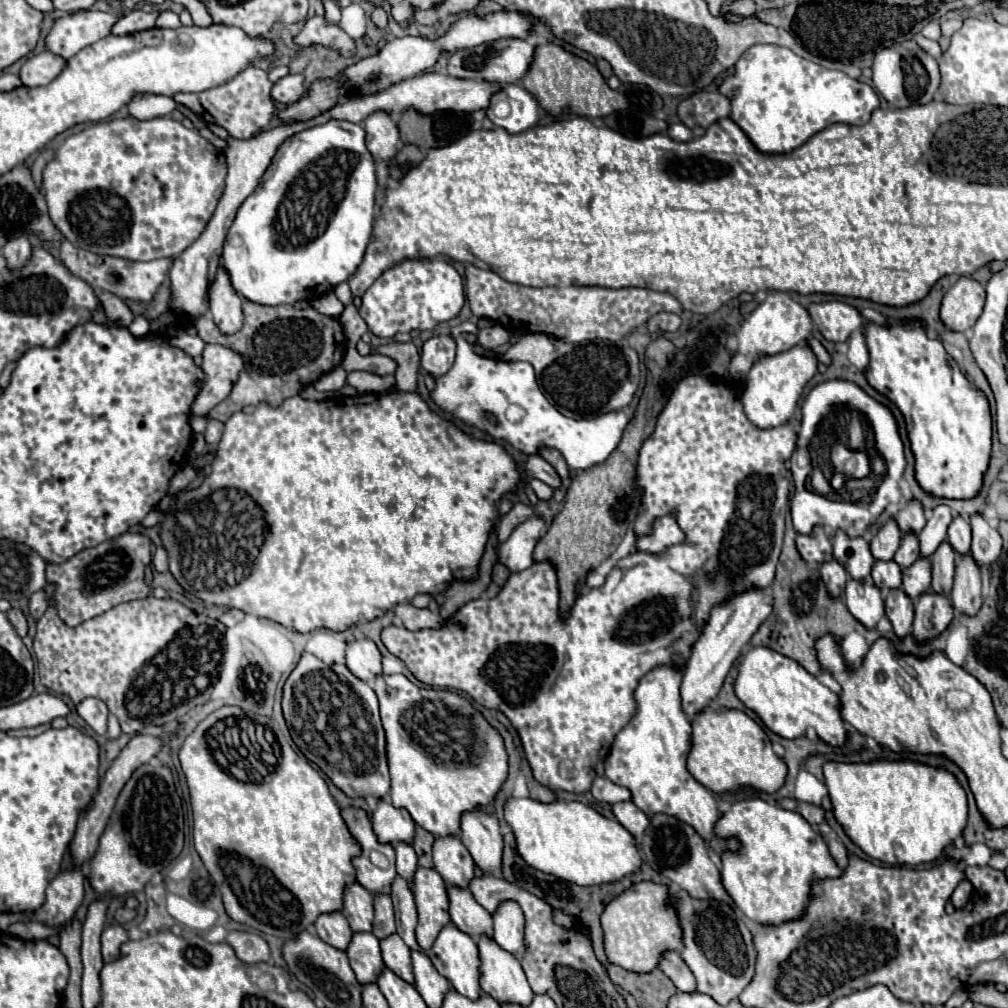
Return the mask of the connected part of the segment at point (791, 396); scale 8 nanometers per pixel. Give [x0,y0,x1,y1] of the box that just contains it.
[742,343,818,429]

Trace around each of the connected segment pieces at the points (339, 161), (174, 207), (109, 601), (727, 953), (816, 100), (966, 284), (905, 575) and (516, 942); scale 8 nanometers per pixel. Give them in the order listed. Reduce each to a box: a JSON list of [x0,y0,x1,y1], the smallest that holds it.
[[222,121,376,305],[42,117,224,261],[46,533,150,627],[674,889,756,1005],[718,45,878,155],[940,277,984,331],[902,559,930,599],[494,901,524,953]]

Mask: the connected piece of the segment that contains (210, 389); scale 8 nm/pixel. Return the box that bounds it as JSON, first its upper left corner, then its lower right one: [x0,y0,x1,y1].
[192,345,242,415]

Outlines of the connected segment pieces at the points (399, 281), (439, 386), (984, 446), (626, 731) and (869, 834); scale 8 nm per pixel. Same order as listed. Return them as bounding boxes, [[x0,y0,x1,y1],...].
[[360,259,464,337],[432,337,630,469],[864,321,992,499],[604,667,738,855],[824,761,968,865]]

